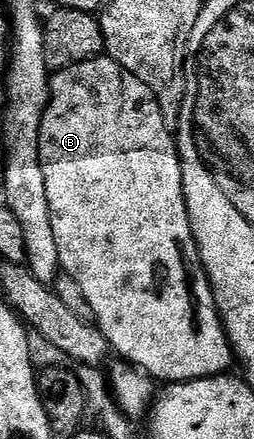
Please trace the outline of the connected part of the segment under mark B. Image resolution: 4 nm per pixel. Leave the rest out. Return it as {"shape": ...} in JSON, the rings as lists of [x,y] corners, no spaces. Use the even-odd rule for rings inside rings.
{"shape":[[[98,57],[95,59],[85,59],[81,63],[71,63],[62,66],[60,69],[54,70],[51,75],[51,86],[49,89],[49,102],[46,105],[45,111],[41,117],[41,129],[38,133],[39,139],[39,157],[41,158],[43,178],[47,187],[47,202],[50,205],[51,226],[55,233],[55,244],[58,250],[58,261],[60,270],[66,275],[75,277],[75,281],[79,281],[79,289],[83,289],[83,294],[86,295],[88,303],[93,310],[93,317],[97,327],[104,333],[109,342],[110,348],[114,352],[117,351],[124,362],[142,370],[146,375],[154,380],[170,383],[186,383],[189,379],[210,379],[213,375],[224,375],[230,370],[229,366],[234,366],[235,356],[233,346],[229,344],[229,338],[225,335],[225,328],[221,326],[221,314],[217,312],[217,302],[213,296],[213,287],[209,283],[209,276],[205,273],[205,268],[201,266],[201,254],[197,251],[197,245],[193,242],[193,230],[189,224],[189,210],[185,204],[185,190],[183,189],[183,173],[181,172],[181,157],[177,153],[177,145],[175,142],[174,132],[165,123],[165,118],[161,112],[161,106],[157,98],[153,96],[153,91],[146,83],[139,81],[139,77],[135,77],[129,71],[122,69],[115,60],[108,57]]]}

